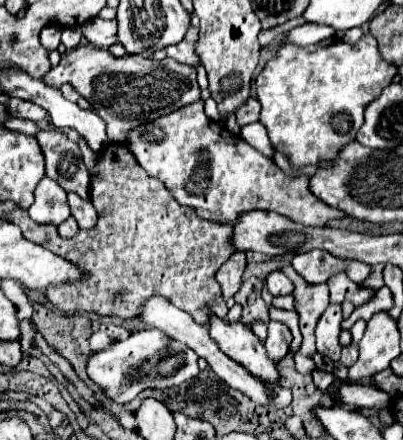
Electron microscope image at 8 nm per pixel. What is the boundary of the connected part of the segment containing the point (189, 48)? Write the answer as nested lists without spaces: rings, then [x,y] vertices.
[[[191,27],[187,31],[187,37],[179,43],[179,45],[173,45],[171,49],[165,49],[165,53],[183,63],[183,65],[191,65],[191,67],[199,67],[199,55],[195,53],[195,45],[197,45],[197,39],[199,39],[199,29]]]

